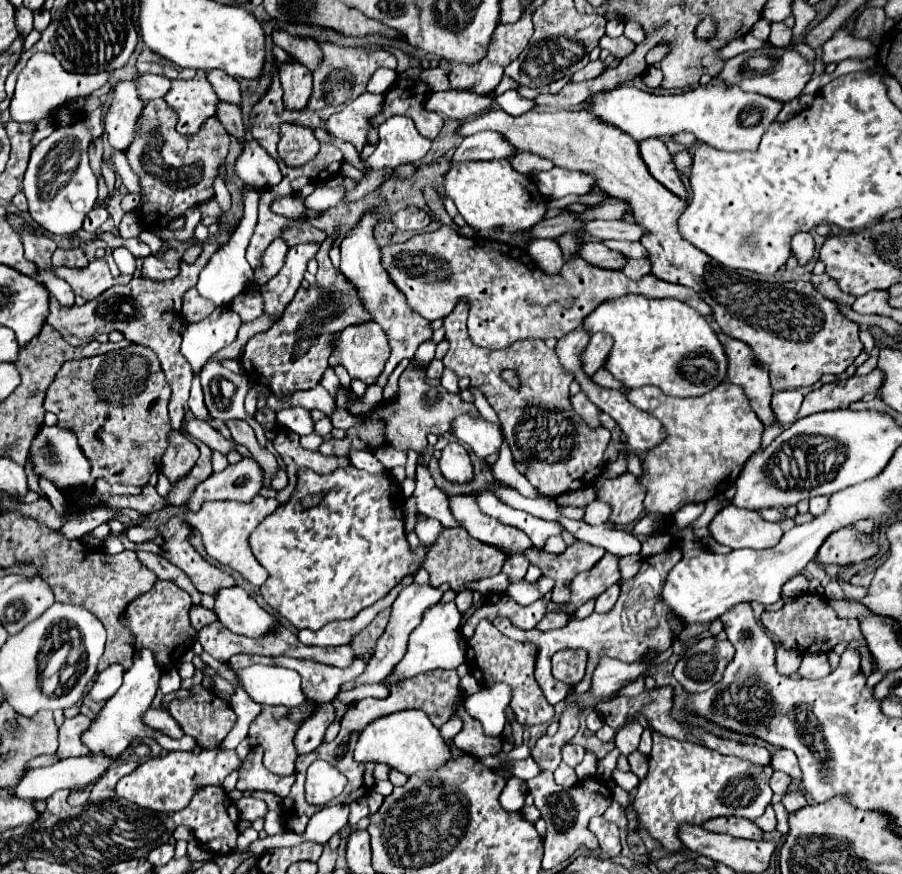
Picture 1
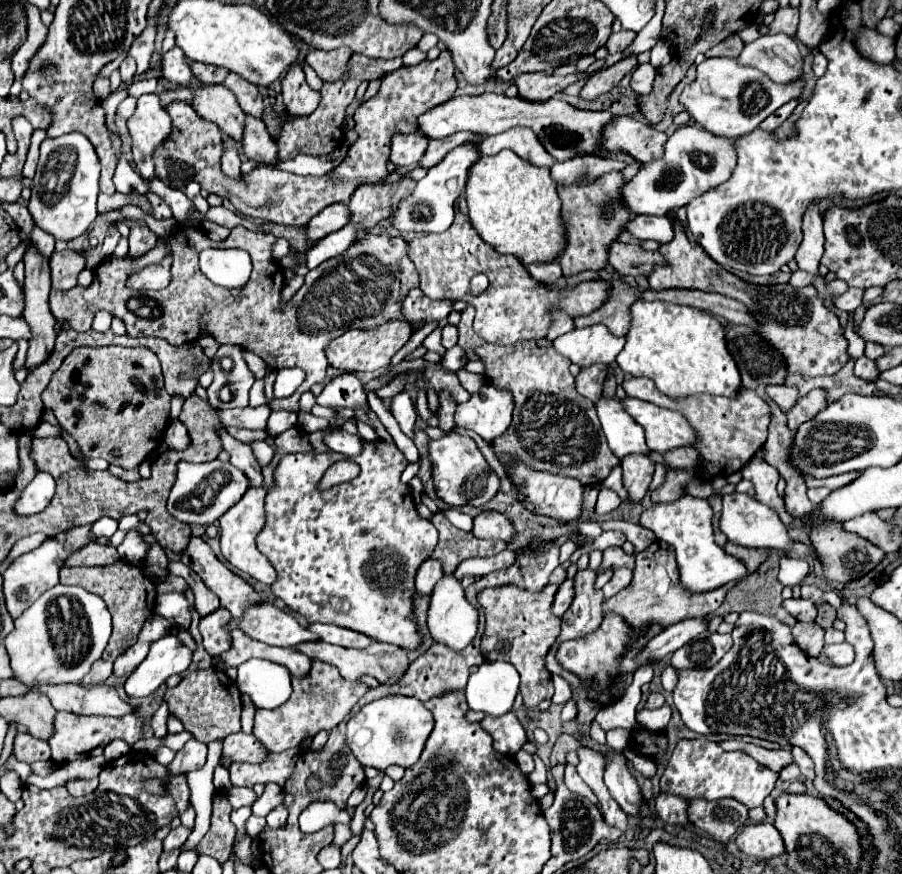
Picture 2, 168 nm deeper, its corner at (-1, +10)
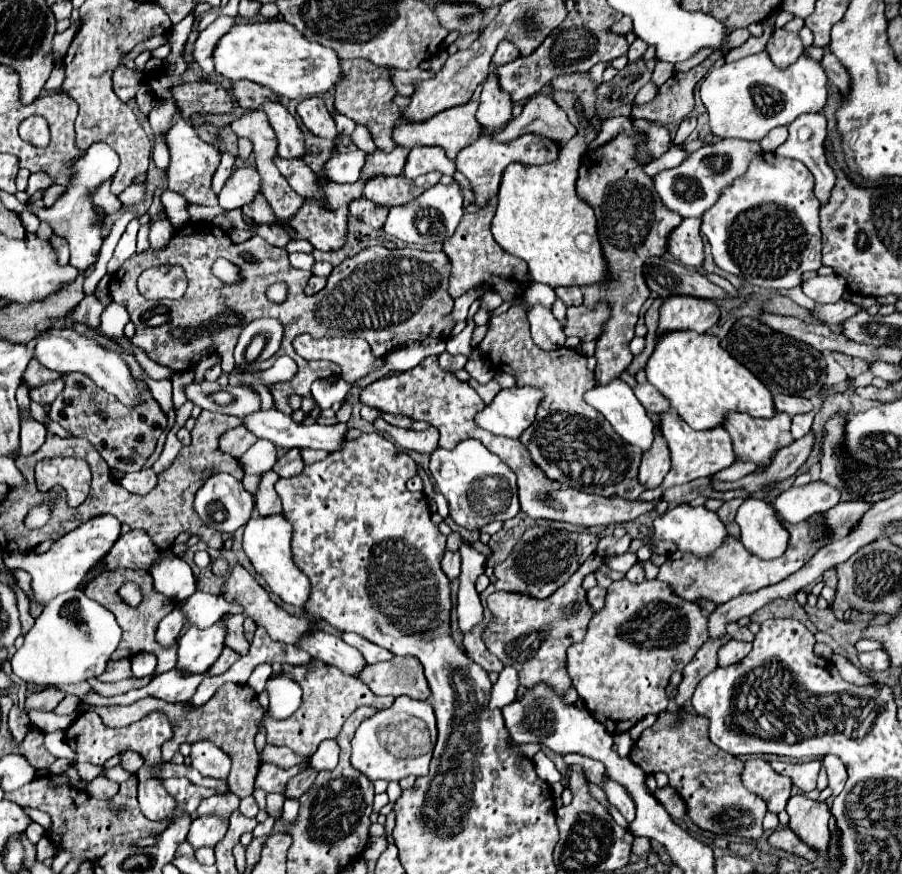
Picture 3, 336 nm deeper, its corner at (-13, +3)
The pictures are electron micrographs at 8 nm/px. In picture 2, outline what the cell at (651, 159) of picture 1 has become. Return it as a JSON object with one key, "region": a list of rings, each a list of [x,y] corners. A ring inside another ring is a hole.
{"region":[[[615,114],[601,136],[601,148],[611,154],[629,154],[639,162],[653,160],[661,156],[667,134],[655,130],[653,126],[633,120],[629,116]]]}

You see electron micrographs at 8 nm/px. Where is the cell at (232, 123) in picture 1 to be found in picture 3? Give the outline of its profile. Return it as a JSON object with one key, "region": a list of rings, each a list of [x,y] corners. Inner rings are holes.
{"region":[[[275,155],[273,163],[277,165],[279,173],[287,179],[287,183],[293,187],[293,191],[297,191],[301,197],[323,199],[315,183],[315,173],[301,159],[281,159],[279,155]]]}

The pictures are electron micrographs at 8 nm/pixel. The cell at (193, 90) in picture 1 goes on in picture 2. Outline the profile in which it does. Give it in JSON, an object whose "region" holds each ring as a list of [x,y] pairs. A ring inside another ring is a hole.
{"region":[[[199,86],[193,90],[193,108],[203,120],[215,122],[229,138],[241,142],[245,130],[245,112],[235,94],[225,86]]]}

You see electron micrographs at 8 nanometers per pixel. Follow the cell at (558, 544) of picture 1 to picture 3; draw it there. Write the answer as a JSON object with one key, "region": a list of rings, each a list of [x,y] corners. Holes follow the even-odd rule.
{"region":[[[591,555],[573,577],[559,587],[549,599],[529,599],[527,595],[495,591],[487,599],[487,607],[493,613],[493,619],[483,631],[483,641],[487,649],[503,663],[519,671],[521,685],[533,689],[541,683],[553,687],[557,695],[565,695],[571,687],[571,679],[565,669],[565,651],[569,645],[585,639],[587,625],[593,617],[593,611],[585,599],[581,581],[587,573],[593,573],[601,565],[599,555]]]}

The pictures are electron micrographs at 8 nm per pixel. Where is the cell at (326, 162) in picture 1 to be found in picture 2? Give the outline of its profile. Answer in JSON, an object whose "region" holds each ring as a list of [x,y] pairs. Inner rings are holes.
{"region":[[[353,54],[349,60],[349,70],[347,74],[337,80],[337,82],[325,82],[323,90],[321,90],[321,102],[319,108],[313,112],[313,116],[291,116],[285,124],[283,124],[283,132],[281,138],[277,140],[279,144],[279,160],[289,160],[295,158],[299,152],[303,154],[315,154],[315,156],[323,156],[333,152],[341,142],[343,142],[343,120],[345,120],[345,110],[347,106],[355,100],[355,92],[357,86],[367,80],[379,80],[389,72],[395,72],[397,68],[401,68],[403,62],[401,58],[393,58],[393,60],[377,60],[375,58],[367,58],[361,54]]]}

